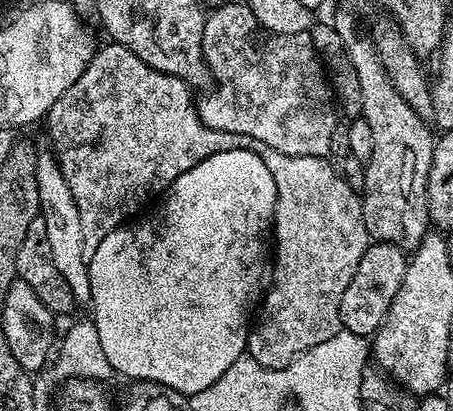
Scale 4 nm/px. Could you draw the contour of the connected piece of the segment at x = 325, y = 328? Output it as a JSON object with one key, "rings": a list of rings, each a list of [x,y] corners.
{"rings":[[[109,42],[106,45],[106,48],[98,47],[94,51],[83,74],[79,74],[79,78],[57,99],[47,117],[53,131],[53,144],[57,147],[53,147],[57,161],[74,195],[74,204],[79,208],[86,253],[92,254],[111,230],[136,217],[152,196],[160,197],[168,192],[175,178],[179,178],[179,174],[187,174],[191,166],[199,166],[199,162],[217,152],[246,148],[265,163],[267,170],[271,170],[277,191],[277,209],[273,212],[271,229],[275,237],[275,267],[249,334],[248,355],[264,368],[285,368],[311,350],[311,346],[319,346],[319,342],[335,338],[335,334],[343,330],[339,314],[343,290],[351,286],[351,278],[355,278],[355,270],[359,270],[359,258],[363,258],[371,243],[358,193],[328,159],[288,156],[279,150],[271,150],[271,146],[267,146],[267,142],[259,142],[259,138],[211,130],[199,118],[190,85],[177,76],[147,66],[143,58],[131,54],[131,50],[121,44]]]}

